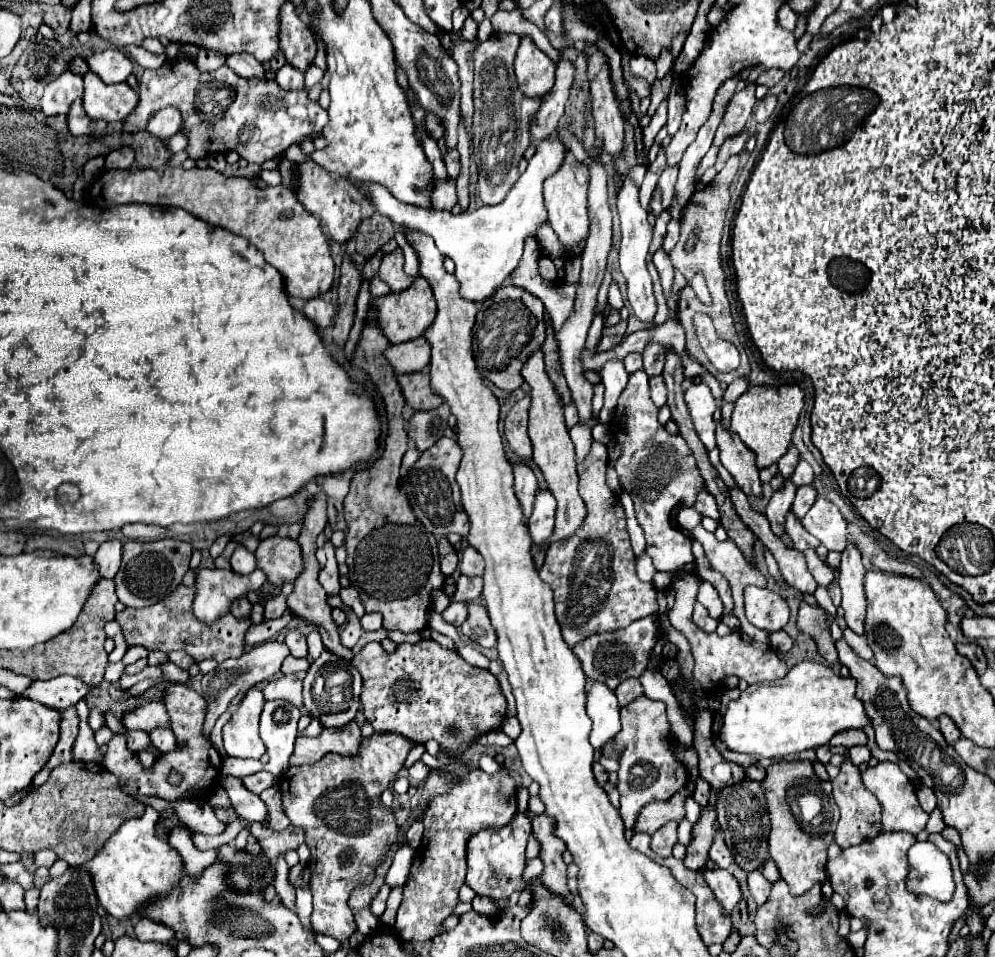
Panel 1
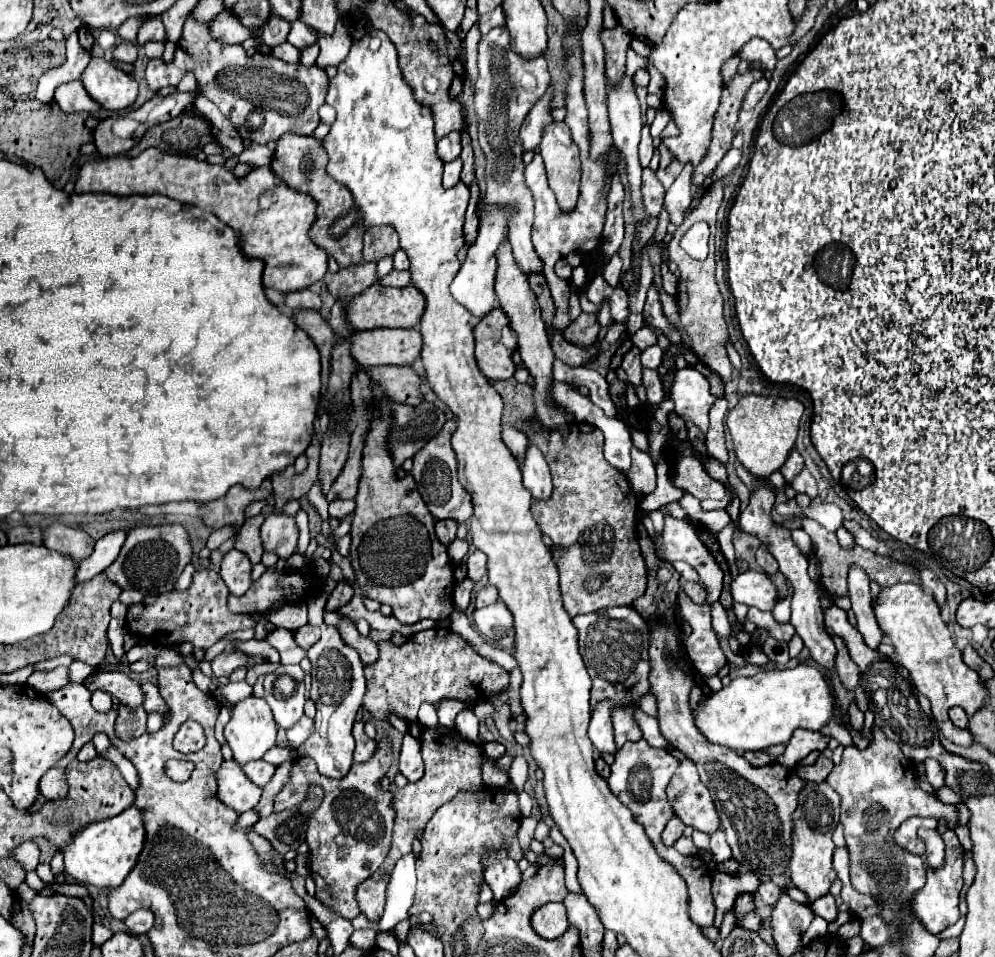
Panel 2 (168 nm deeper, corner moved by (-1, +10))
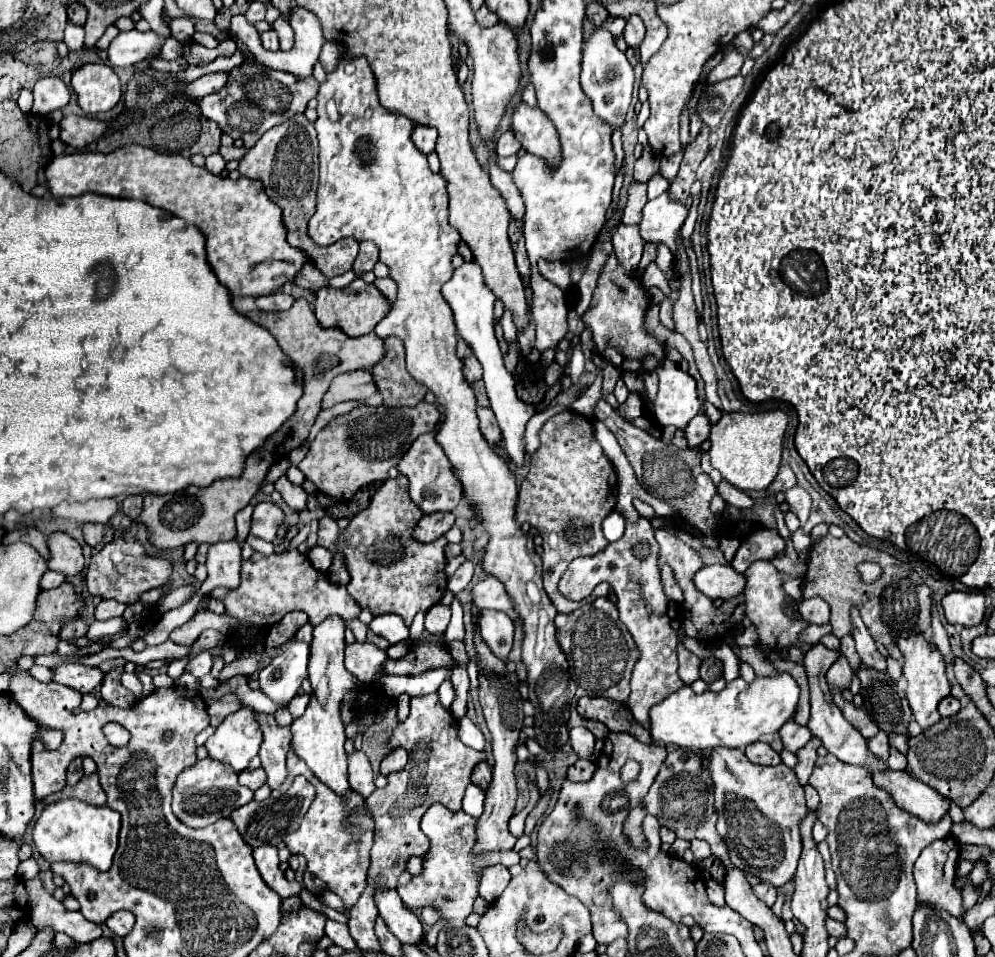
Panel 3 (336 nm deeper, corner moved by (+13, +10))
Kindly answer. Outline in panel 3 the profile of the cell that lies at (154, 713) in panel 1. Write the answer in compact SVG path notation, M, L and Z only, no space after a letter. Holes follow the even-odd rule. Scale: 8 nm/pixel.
M66 663L52 669L52 681L72 687L80 693L92 693L100 687L104 673L98 667L88 667L82 663Z

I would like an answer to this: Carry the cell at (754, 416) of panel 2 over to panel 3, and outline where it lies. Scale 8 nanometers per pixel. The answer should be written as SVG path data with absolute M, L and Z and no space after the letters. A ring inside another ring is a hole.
M768 411L756 415L724 413L710 431L710 463L722 477L744 491L764 491L778 475L782 443L788 417L782 411Z

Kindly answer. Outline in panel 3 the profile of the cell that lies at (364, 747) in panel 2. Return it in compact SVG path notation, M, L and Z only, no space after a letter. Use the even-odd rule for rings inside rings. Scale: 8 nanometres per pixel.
M354 751L348 757L348 773L350 773L350 787L360 793L364 799L376 789L374 775L370 763L362 751Z

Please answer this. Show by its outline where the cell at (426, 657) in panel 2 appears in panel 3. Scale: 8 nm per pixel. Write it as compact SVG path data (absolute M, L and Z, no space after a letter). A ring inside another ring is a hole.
M412 643L404 659L400 661L388 659L384 663L384 669L388 673L398 673L398 675L422 675L424 671L436 667L454 667L454 659L450 657L450 651L438 645L416 645L416 643Z

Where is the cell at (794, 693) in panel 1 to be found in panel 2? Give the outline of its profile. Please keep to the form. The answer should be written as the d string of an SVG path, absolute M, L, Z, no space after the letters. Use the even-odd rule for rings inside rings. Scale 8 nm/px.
M798 663L792 669L782 671L764 671L754 677L740 677L730 683L730 687L722 687L718 693L710 695L704 703L698 703L698 709L694 711L696 727L706 735L710 743L730 747L734 751L762 751L770 745L786 745L794 733L794 729L810 729L820 731L824 725L828 725L836 711L836 695L832 687L828 685L824 673L808 663Z

